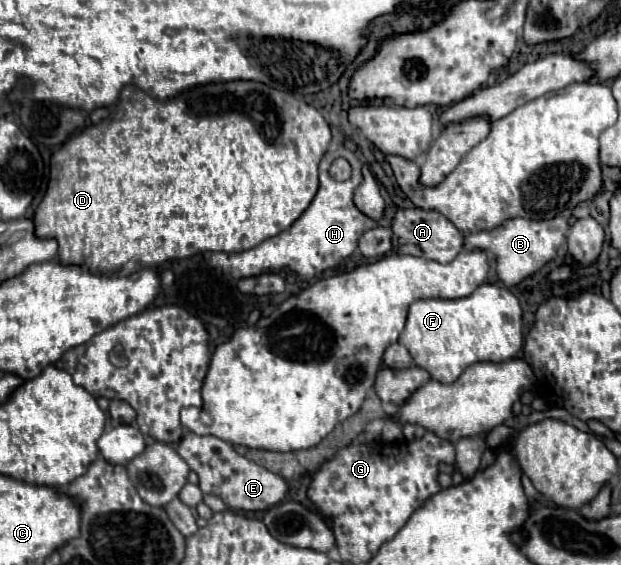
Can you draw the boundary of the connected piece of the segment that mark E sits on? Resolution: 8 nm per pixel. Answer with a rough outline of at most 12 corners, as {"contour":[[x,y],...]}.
{"contour":[[186,431],[176,449],[202,493],[232,511],[266,511],[282,475],[218,437]]}

